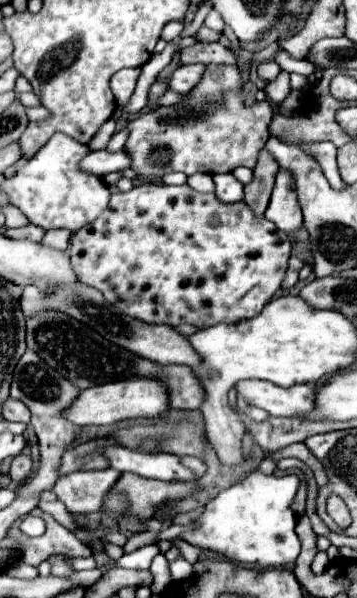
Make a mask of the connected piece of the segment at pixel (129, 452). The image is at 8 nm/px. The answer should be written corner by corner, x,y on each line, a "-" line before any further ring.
111,447
107,449
105,457
109,459
111,467
117,471
131,471
139,473
143,477
151,479
161,479
161,481
173,481
173,479
191,479
195,481
195,473
189,471
179,463
179,457
159,453
159,455
149,455
141,453
137,449
127,449
127,447

